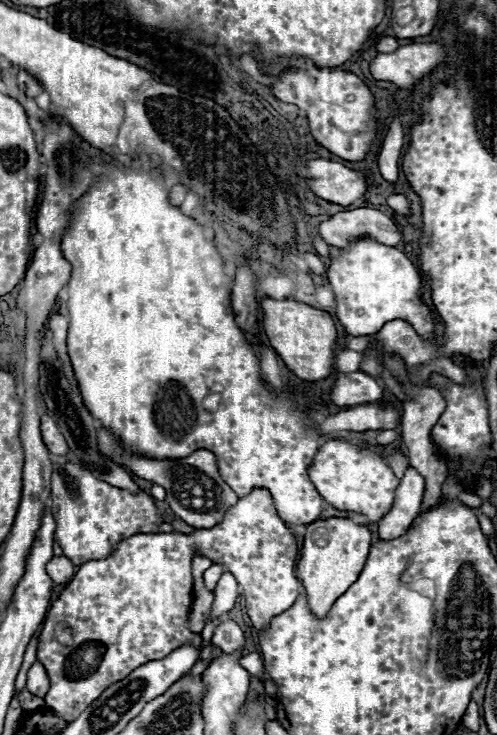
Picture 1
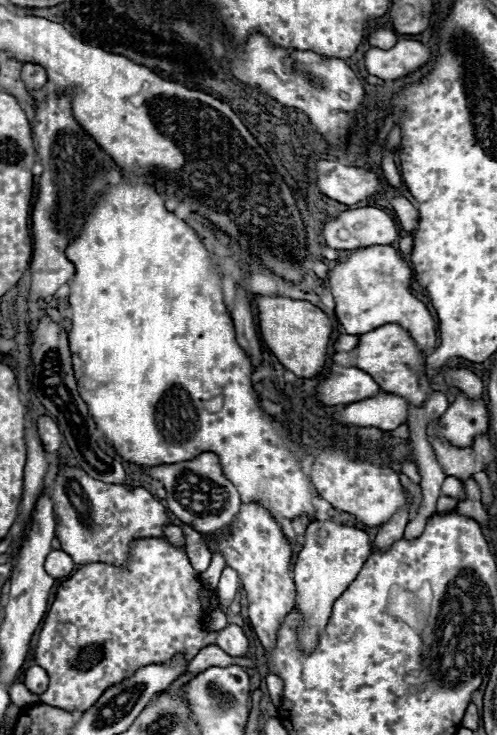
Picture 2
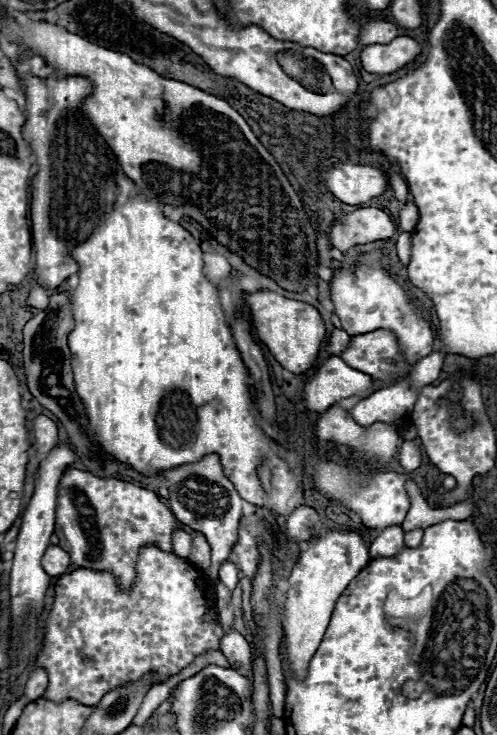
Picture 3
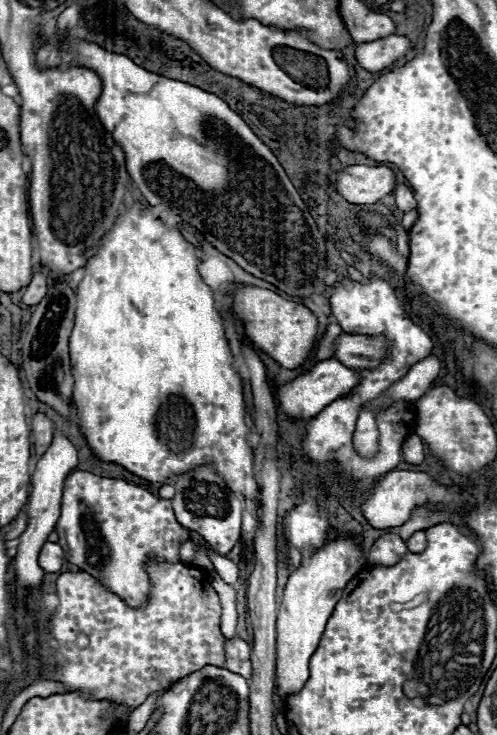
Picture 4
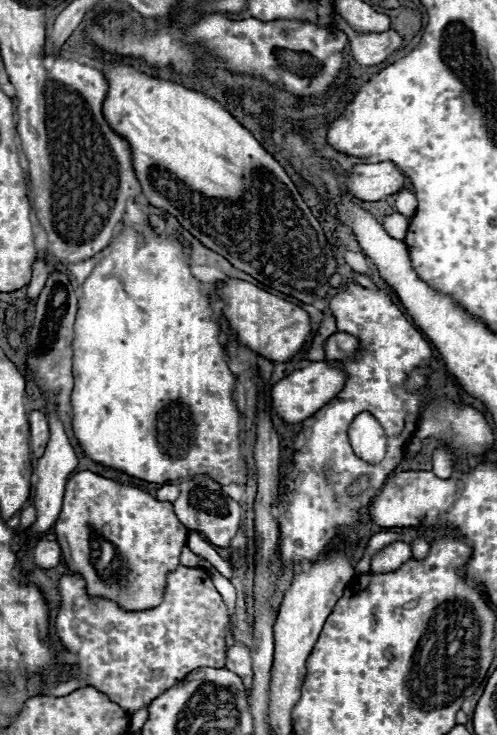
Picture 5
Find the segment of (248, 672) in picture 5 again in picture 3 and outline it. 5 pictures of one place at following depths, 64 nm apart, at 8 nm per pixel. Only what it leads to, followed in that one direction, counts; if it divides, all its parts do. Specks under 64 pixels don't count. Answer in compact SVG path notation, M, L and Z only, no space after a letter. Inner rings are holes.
M236 630L226 632L220 640L220 650L230 660L232 668L236 668L238 672L244 672L248 676L250 662L252 662L250 660L250 644L246 642L246 638L240 632L236 632Z

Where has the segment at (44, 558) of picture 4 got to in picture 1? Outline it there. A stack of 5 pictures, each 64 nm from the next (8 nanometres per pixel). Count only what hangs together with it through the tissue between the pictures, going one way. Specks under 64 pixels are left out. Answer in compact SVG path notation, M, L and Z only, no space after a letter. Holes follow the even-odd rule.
M54 556L46 564L46 572L54 584L66 584L74 576L74 564L66 556L60 556L60 558Z

